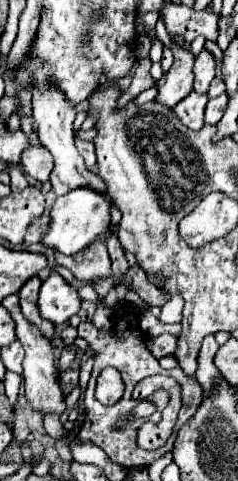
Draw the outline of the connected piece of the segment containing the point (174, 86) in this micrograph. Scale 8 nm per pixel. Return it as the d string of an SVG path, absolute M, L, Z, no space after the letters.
M175 38L171 42L173 42L171 50L173 50L173 56L175 56L175 64L167 72L167 76L163 76L157 82L159 92L155 96L155 102L163 104L167 108L173 108L175 104L179 104L193 90L191 68L193 68L193 62L195 62L195 56L189 50L181 48Z

